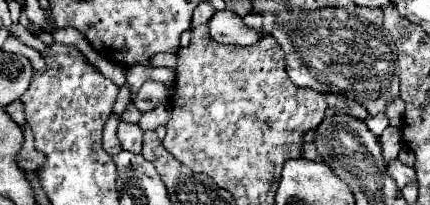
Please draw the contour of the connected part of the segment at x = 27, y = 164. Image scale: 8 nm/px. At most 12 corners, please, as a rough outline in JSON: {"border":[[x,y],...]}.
{"border":[[25,123],[25,141],[17,153],[23,171],[37,171],[45,155],[33,147],[31,129]]}

